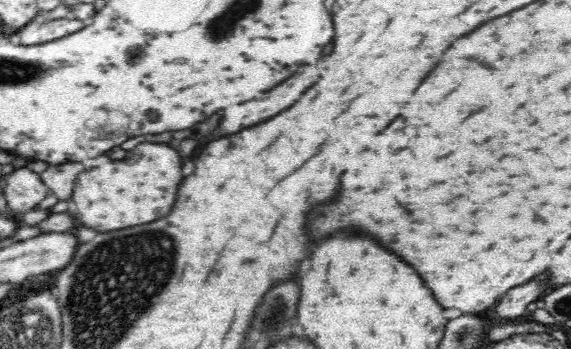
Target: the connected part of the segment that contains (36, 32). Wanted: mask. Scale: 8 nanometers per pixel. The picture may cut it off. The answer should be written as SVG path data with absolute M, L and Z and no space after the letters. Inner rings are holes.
M61 17L59 19L46 22L33 22L32 20L17 29L20 43L23 45L42 44L56 40L77 30L80 30L87 22L71 17Z

